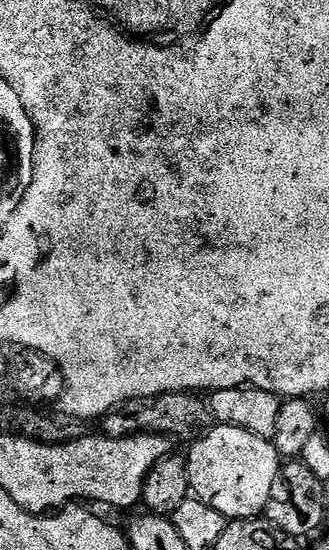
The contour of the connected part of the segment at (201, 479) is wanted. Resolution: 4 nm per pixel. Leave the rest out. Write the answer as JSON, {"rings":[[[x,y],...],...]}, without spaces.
{"rings":[[[213,425],[208,433],[187,447],[186,461],[192,485],[191,493],[210,504],[229,520],[258,518],[267,511],[270,492],[282,473],[282,459],[275,441],[254,436],[233,426]]]}

